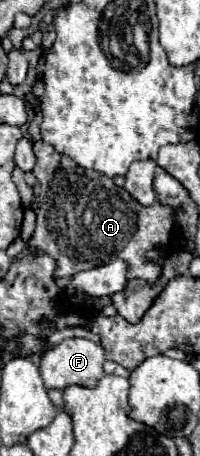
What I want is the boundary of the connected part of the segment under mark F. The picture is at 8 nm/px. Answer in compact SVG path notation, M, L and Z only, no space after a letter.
M68 338L68 340L62 340L58 346L44 352L42 362L40 362L40 374L42 374L46 388L64 390L74 384L94 388L98 380L104 376L104 370L102 370L104 362L106 358L104 358L104 350L100 348L100 344L86 340L86 338Z

